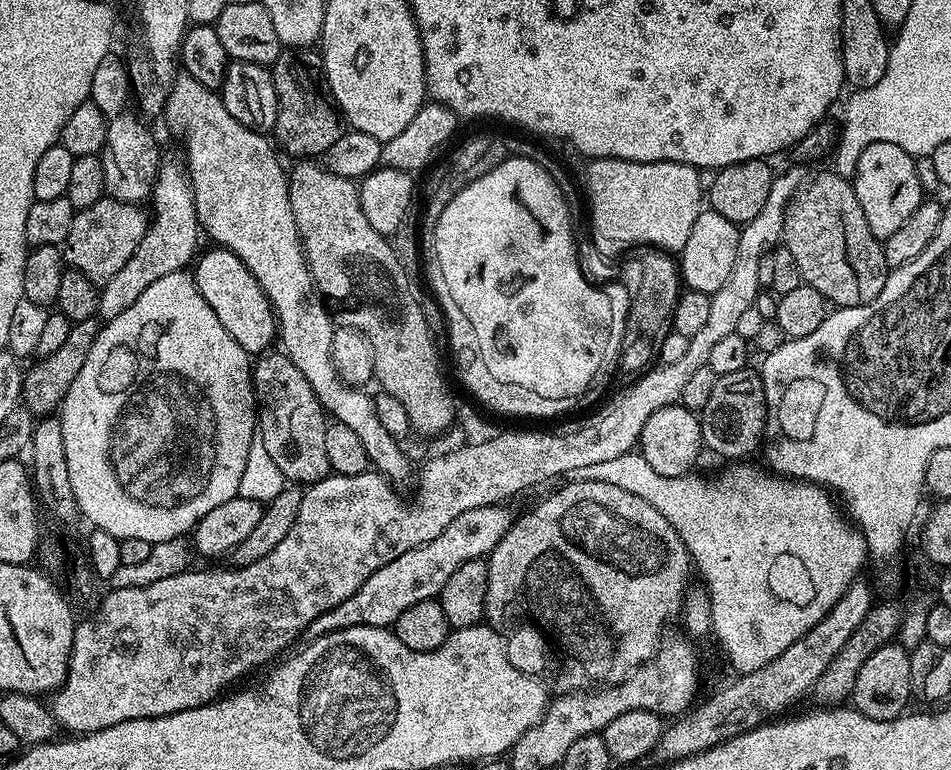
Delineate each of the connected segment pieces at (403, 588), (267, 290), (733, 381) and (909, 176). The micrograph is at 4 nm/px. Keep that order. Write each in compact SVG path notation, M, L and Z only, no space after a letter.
M504 504L478 506L474 510L466 510L466 514L458 514L438 538L418 546L414 550L406 550L406 554L394 558L394 562L386 562L382 570L374 570L346 602L338 602L326 614L314 618L307 630L309 637L325 636L338 630L346 630L350 626L374 626L391 629L398 618L402 618L402 610L410 610L418 602L437 599L450 579L450 574L462 566L462 562L470 562L487 557L502 542L502 538L510 530L514 513Z
M180 74L173 79L164 103L162 120L168 123L168 128L184 140L182 159L188 169L188 177L192 183L194 194L194 210L200 223L200 231L205 237L212 239L213 245L230 249L234 255L254 274L258 286L266 294L276 316L278 344L290 362L301 371L303 383L308 384L317 396L325 413L335 423L350 426L358 438L362 438L362 446L368 455L368 463L375 471L386 479L399 482L412 472L412 464L403 452L401 441L393 436L378 422L376 401L371 395L364 393L363 387L348 384L342 377L337 376L336 367L332 361L332 333L334 331L333 316L308 269L304 257L304 248L300 244L300 231L296 225L296 216L290 210L288 197L289 173L284 172L280 160L276 157L277 149L273 141L263 132L242 126L230 110L226 110L223 99L213 89L202 86L202 82L194 82L186 74Z
M751 367L734 370L734 374L717 376L714 390L706 406L700 409L700 429L707 451L717 452L728 460L748 456L761 447L764 438L764 423L768 417L764 383L759 371Z
M874 142L866 146L862 154L858 154L856 173L850 177L850 181L870 230L881 242L903 226L906 218L910 218L910 214L914 214L914 210L918 210L926 198L915 164L914 157L894 142Z

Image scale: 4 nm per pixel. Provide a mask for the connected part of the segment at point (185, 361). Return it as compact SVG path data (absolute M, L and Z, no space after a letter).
M185 270L174 274L165 274L152 283L146 291L134 301L130 310L118 314L118 318L107 321L101 327L98 338L94 338L94 346L90 346L90 354L86 354L86 363L78 378L70 386L66 398L60 403L58 415L62 426L62 442L66 445L66 466L70 469L70 486L74 490L74 498L80 507L81 517L89 520L92 528L106 530L106 534L114 534L117 540L126 538L142 538L142 542L156 543L181 539L191 533L196 523L214 506L222 506L222 502L230 502L230 498L239 496L238 482L242 482L242 469L246 466L246 454L250 454L250 442L257 436L257 399L252 386L253 361L250 353L242 350L234 338L218 322L218 314L210 310L210 302L202 298L196 285L196 277Z

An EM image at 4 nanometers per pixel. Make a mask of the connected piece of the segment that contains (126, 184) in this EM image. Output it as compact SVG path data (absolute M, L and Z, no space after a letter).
M125 110L122 115L109 119L102 153L107 199L123 204L140 204L151 197L152 184L156 180L156 171L160 169L162 159L151 130L143 124L145 121L139 115L136 116L131 116L131 111Z

